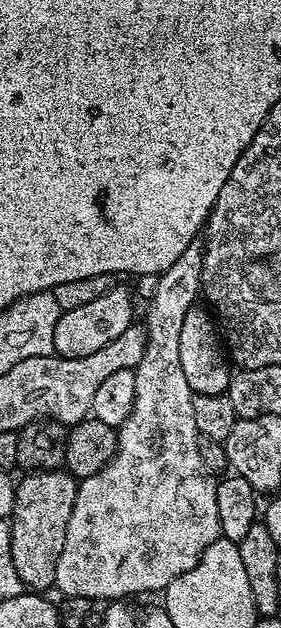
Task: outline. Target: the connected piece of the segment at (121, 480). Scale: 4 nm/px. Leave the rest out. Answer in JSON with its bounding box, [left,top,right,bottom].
[55,238,222,602]

